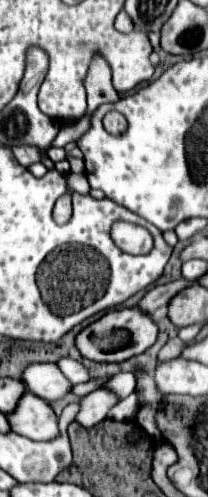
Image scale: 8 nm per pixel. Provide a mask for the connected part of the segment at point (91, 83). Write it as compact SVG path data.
M102 57L92 59L88 77L84 79L84 86L88 102L86 115L90 115L96 107L100 107L104 103L114 103L120 99L120 95L116 93L116 89L110 83L110 67Z

